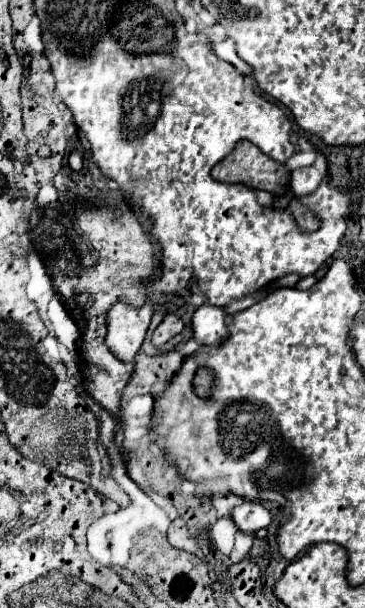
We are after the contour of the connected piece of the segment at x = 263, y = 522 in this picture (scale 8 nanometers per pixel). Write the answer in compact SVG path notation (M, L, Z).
M244 501L240 507L234 507L232 519L236 527L244 533L256 533L260 529L266 529L272 523L270 511L260 503L252 503L252 501Z

